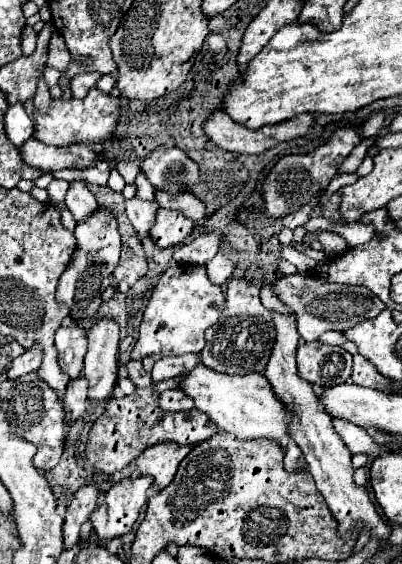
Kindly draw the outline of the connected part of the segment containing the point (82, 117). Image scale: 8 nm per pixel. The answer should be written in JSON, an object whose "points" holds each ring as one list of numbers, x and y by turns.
{"points":[[92,87,84,99,74,99,74,97,68,101,64,101,62,97,52,99,48,111,42,115,38,109,34,109,34,125,36,125,34,135,38,141,56,147,64,147,70,143,96,145,104,143,106,139,112,139,112,131,118,125,118,117,120,117,120,99,110,97,100,89]]}

